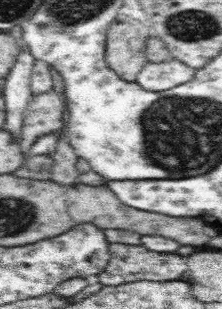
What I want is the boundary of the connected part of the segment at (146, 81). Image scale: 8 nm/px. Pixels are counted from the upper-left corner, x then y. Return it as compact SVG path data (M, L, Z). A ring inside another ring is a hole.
M177 59L147 61L134 80L143 90L161 92L192 77L193 68Z

